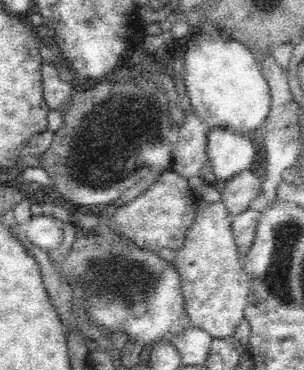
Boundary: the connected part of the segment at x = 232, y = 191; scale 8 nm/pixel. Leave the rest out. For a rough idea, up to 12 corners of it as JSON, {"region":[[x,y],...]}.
{"region":[[251,169],[228,180],[220,194],[231,217],[261,194],[262,173]]}

